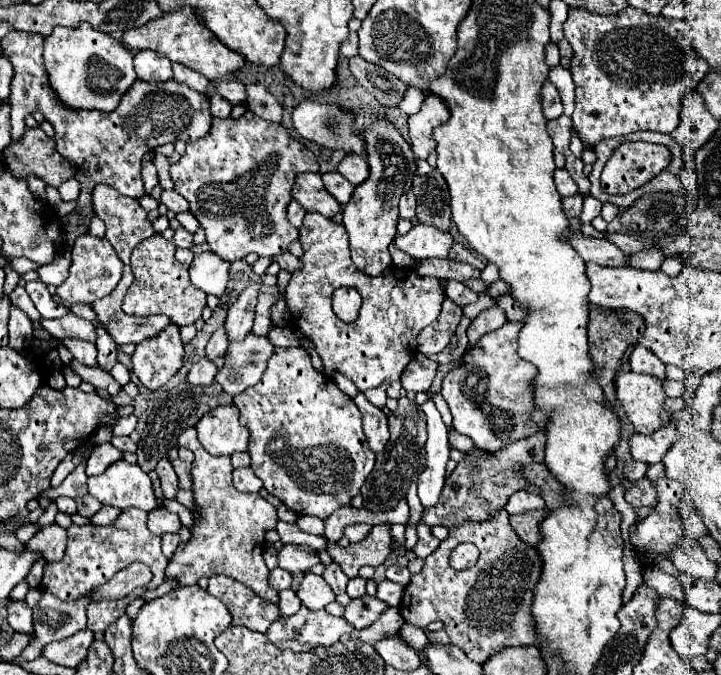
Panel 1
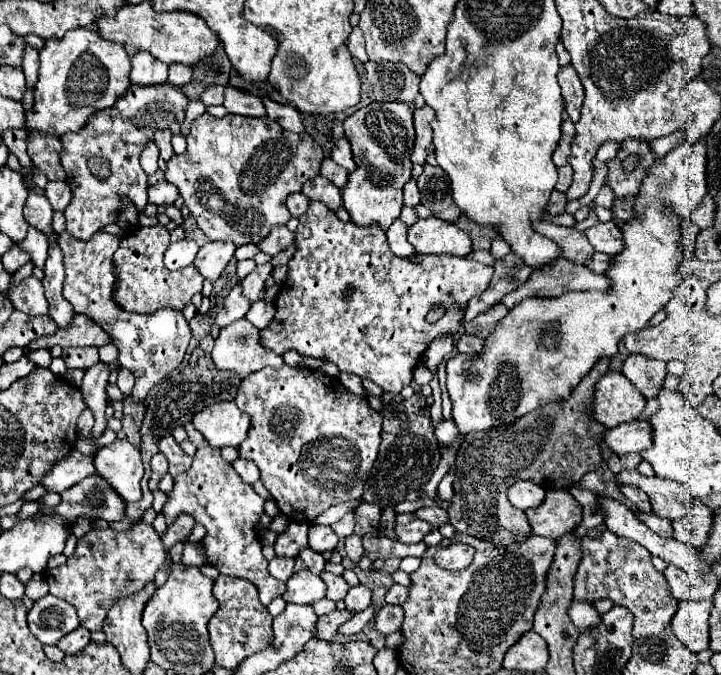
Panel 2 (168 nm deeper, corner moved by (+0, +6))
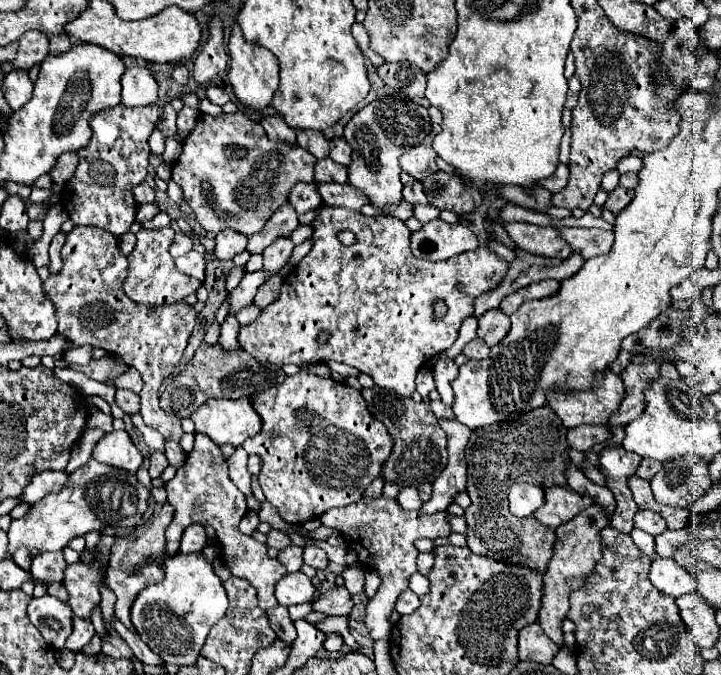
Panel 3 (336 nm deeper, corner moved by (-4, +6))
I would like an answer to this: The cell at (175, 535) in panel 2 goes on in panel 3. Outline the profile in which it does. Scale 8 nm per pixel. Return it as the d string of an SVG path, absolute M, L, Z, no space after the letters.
M190 525L184 529L182 541L180 541L180 553L198 553L206 545L206 533L202 525Z

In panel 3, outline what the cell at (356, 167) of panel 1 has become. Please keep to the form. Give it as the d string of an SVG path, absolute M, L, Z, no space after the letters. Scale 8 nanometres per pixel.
M334 137L334 139L330 139L330 157L332 157L336 163L344 165L344 167L350 165L350 147L348 147L348 143L344 141L344 137Z

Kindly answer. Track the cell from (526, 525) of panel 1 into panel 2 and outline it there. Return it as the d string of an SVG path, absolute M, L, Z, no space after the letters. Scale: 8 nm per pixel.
M550 489L540 507L526 511L532 533L548 539L572 531L582 521L582 505L564 489Z

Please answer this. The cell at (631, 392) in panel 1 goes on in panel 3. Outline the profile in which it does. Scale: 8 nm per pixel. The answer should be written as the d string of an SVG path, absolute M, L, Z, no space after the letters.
M608 371L598 383L598 387L590 391L576 391L570 395L550 393L548 405L570 429L584 423L606 425L606 421L610 421L610 415L618 411L622 397L626 397L626 387L622 377Z

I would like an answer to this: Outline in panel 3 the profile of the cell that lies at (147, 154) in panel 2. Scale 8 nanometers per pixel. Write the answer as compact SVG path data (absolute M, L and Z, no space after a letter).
M158 129L150 135L148 143L150 143L150 153L152 153L152 155L160 157L160 155L164 153L164 135L162 135Z

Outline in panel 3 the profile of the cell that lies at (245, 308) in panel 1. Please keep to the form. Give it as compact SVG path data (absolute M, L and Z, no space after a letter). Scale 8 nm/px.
M282 237L282 239L274 241L270 247L266 247L262 253L264 255L264 271L276 273L278 269L282 269L290 259L292 249L294 249L294 243L286 237Z

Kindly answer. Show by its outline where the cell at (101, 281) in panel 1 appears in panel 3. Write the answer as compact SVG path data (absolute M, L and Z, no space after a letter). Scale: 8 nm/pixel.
M74 227L66 235L62 261L62 271L58 275L50 275L44 281L44 291L50 293L50 301L56 305L58 331L66 335L74 347L102 347L104 351L122 357L128 367L140 371L144 381L144 387L140 391L140 415L144 417L144 423L148 427L156 429L166 439L164 453L170 465L180 469L186 463L188 455L180 447L184 431L178 417L166 415L160 409L158 387L172 375L184 355L186 341L196 325L194 307L186 305L184 301L162 307L146 307L130 301L122 293L122 281L126 277L128 261L120 251L118 239L102 229Z

